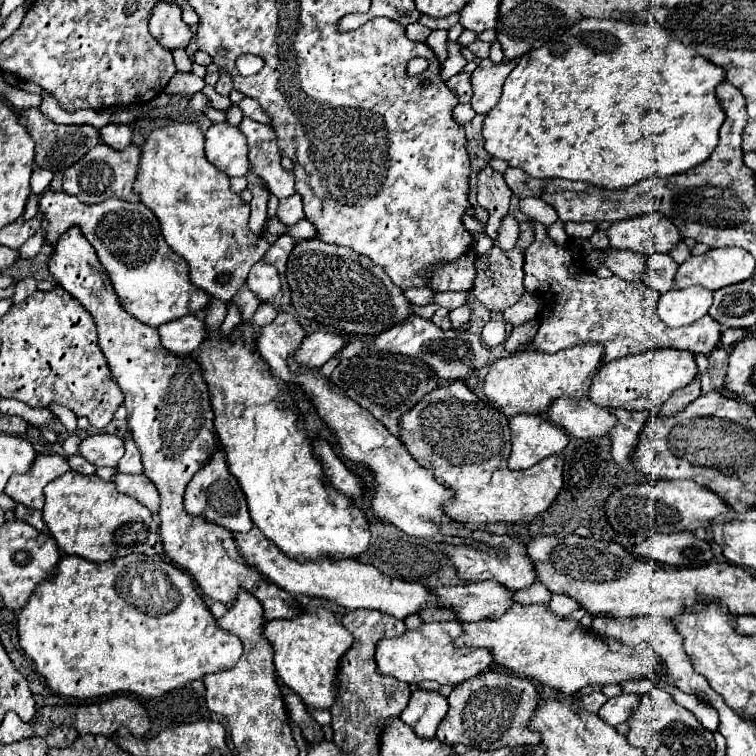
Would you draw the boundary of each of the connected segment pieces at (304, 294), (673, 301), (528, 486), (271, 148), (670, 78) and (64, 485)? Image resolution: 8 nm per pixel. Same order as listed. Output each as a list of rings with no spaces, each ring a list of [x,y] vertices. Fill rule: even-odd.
[[[303,240],[291,252],[285,274],[293,292],[291,300],[295,310],[337,332],[375,336],[411,314],[411,306],[401,288],[389,280],[383,268],[345,246]]]
[[[691,286],[685,290],[673,288],[659,296],[657,314],[669,328],[681,328],[705,316],[711,302],[713,294],[703,286]]]
[[[453,380],[437,386],[429,394],[425,394],[409,412],[399,418],[399,440],[411,452],[411,456],[425,468],[435,472],[435,480],[449,490],[453,490],[453,498],[443,506],[443,512],[461,524],[481,526],[491,522],[507,522],[507,524],[529,524],[535,516],[543,514],[559,494],[563,486],[563,456],[551,456],[541,460],[539,464],[527,470],[509,470],[497,468],[497,464],[507,464],[507,456],[511,454],[511,438],[509,438],[509,420],[507,416],[485,402],[481,402],[463,380]]]
[[[243,118],[239,130],[247,138],[251,170],[267,182],[271,194],[279,200],[295,194],[295,176],[293,171],[281,166],[281,152],[273,128],[251,118]]]
[[[587,18],[575,24],[567,34],[563,34],[559,40],[551,40],[543,44],[539,50],[531,50],[525,54],[519,64],[513,68],[513,72],[507,76],[503,84],[503,94],[499,104],[485,116],[483,120],[483,136],[485,136],[485,150],[493,158],[503,158],[509,162],[509,166],[523,168],[533,178],[565,178],[565,180],[585,180],[601,188],[627,188],[647,176],[673,176],[687,172],[689,168],[695,168],[703,164],[711,152],[715,150],[719,142],[719,128],[725,122],[725,110],[717,102],[717,86],[725,82],[725,70],[715,66],[711,60],[705,60],[699,56],[693,48],[683,46],[679,40],[669,36],[663,26],[657,22],[649,24],[633,24],[623,20],[595,20]]]
[[[73,470],[45,486],[43,520],[65,554],[75,554],[89,562],[107,562],[111,558],[143,552],[145,546],[157,542],[155,530],[159,528],[149,508],[117,492],[113,482],[103,482],[95,474],[83,476]]]

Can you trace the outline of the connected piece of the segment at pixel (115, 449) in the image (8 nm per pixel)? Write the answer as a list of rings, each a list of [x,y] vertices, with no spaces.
[[[95,434],[95,436],[87,436],[81,446],[79,446],[79,454],[89,460],[95,466],[111,466],[115,468],[119,458],[123,456],[125,448],[123,448],[123,438],[119,436],[111,436],[111,434]]]

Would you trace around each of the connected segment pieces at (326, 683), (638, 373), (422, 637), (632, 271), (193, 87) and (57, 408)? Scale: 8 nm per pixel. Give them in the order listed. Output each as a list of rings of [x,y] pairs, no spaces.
[[[317,608],[313,612],[303,612],[291,620],[269,620],[263,624],[263,638],[275,650],[273,664],[275,664],[277,678],[287,688],[291,688],[307,706],[331,708],[331,700],[335,700],[335,688],[331,688],[331,676],[335,676],[335,664],[339,664],[339,656],[343,656],[343,652],[351,648],[351,634],[347,632],[347,628],[343,628],[337,622],[335,614],[325,608]]]
[[[655,348],[641,354],[623,356],[615,362],[601,364],[589,386],[589,400],[597,406],[607,408],[627,408],[627,410],[651,410],[659,408],[671,392],[685,388],[695,380],[697,364],[691,352],[673,348]]]
[[[427,622],[415,630],[407,630],[397,638],[383,638],[375,648],[377,672],[393,676],[407,684],[419,684],[421,680],[437,680],[445,686],[457,686],[463,680],[487,672],[491,668],[491,652],[487,648],[455,648],[453,638],[443,622]]]
[[[611,250],[601,260],[603,266],[607,266],[615,276],[639,280],[639,274],[645,272],[645,258],[639,254],[633,254],[631,250]]]
[[[181,74],[181,76],[173,76],[165,88],[165,92],[170,95],[193,95],[197,92],[201,92],[205,86],[203,78],[197,78],[193,74]]]
[[[51,402],[47,408],[49,408],[53,414],[57,414],[57,418],[61,420],[61,424],[65,426],[65,430],[67,430],[69,434],[77,430],[77,416],[75,416],[69,408],[65,408],[65,406],[61,406],[61,404],[55,404],[55,402]]]

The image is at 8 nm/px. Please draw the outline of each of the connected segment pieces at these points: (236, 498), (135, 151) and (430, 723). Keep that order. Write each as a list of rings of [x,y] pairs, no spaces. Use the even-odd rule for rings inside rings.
[[[217,450],[203,468],[197,470],[197,474],[191,478],[191,482],[185,488],[185,510],[193,516],[203,516],[207,522],[219,524],[227,528],[229,532],[249,532],[253,522],[247,510],[245,494],[239,488],[237,480],[231,476],[231,472],[225,466],[223,450]]]
[[[97,144],[81,160],[77,160],[65,170],[63,190],[71,196],[77,196],[85,204],[97,204],[107,198],[139,202],[139,198],[133,194],[133,182],[139,168],[139,156],[141,156],[141,150],[133,144],[127,146],[125,150],[113,150],[113,148],[107,148],[107,144]]]
[[[417,690],[409,698],[401,720],[421,738],[435,738],[437,726],[447,714],[447,698],[435,690]]]

